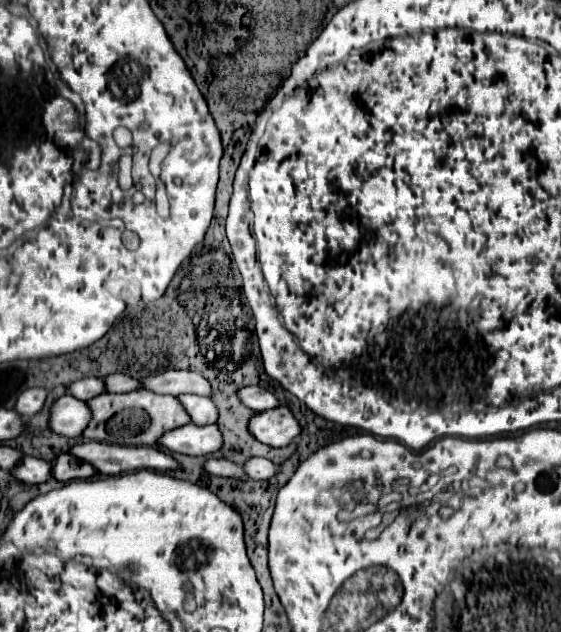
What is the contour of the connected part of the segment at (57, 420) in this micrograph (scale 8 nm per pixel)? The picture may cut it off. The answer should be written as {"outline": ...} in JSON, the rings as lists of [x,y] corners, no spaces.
{"outline":[[[62,395],[50,407],[48,427],[52,433],[62,437],[80,437],[84,425],[88,425],[88,405],[76,401],[72,395]]]}

